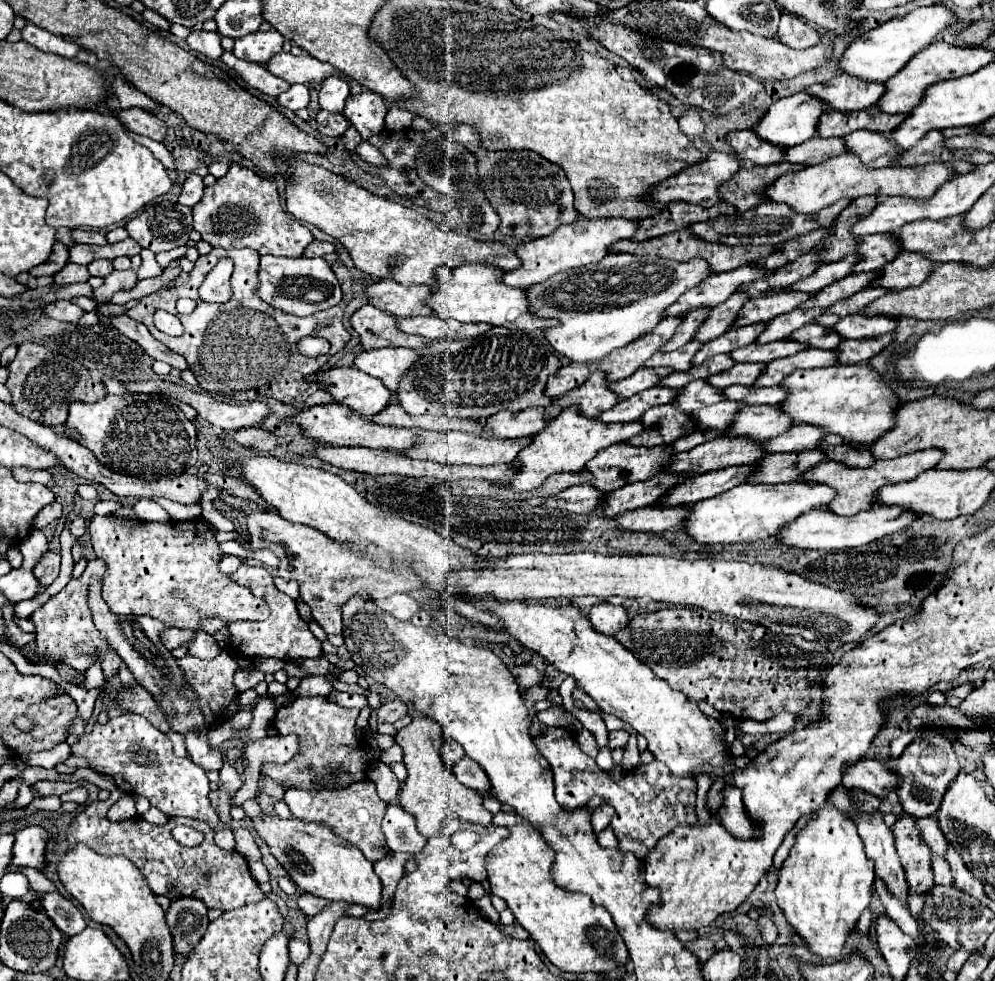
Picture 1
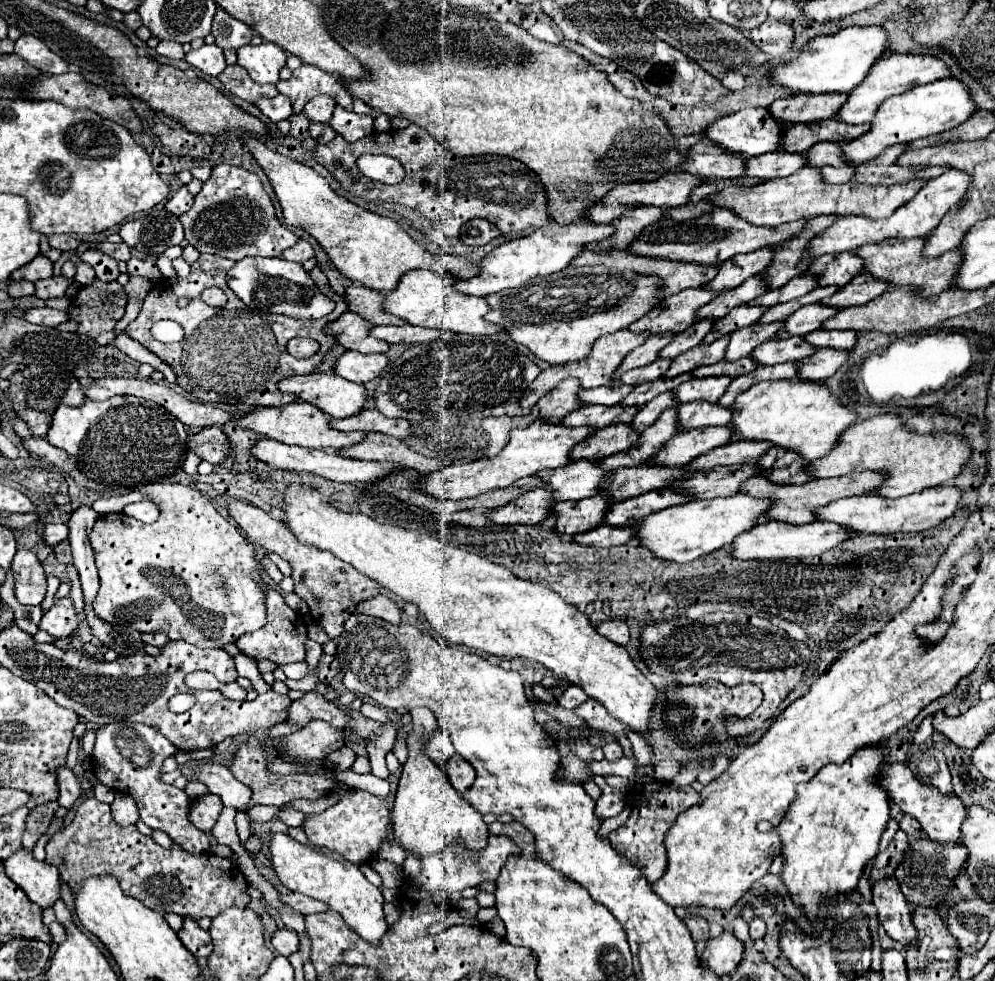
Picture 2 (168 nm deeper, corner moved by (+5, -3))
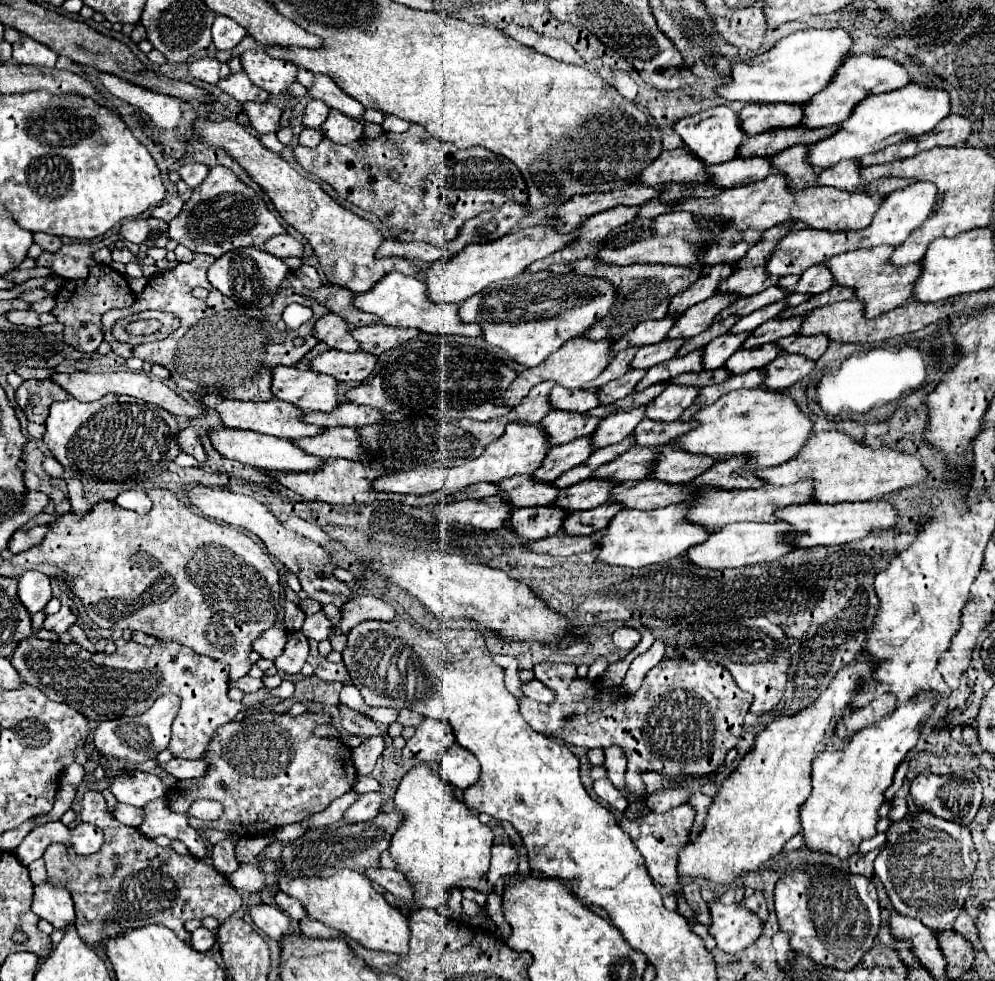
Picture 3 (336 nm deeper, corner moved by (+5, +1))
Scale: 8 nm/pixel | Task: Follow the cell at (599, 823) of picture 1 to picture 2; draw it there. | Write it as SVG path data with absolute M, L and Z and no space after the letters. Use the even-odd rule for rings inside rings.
M594 776L594 782L602 788L602 796L596 802L596 810L594 810L596 816L600 820L604 820L604 818L620 814L624 810L626 802L628 802L626 794L620 792L620 790L616 790L616 788L612 788L612 786L608 786L606 780L604 780L604 776Z

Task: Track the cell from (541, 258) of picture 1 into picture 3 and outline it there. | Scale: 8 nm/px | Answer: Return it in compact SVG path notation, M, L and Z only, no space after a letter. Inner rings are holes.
M534 226L534 228L518 230L514 234L506 234L500 240L492 240L484 244L470 244L468 248L454 254L452 258L436 260L424 270L426 292L430 300L436 304L458 304L482 292L490 282L514 278L522 274L532 262L542 260L554 254L556 250L562 250L572 240L574 240L574 234L558 234L554 228Z

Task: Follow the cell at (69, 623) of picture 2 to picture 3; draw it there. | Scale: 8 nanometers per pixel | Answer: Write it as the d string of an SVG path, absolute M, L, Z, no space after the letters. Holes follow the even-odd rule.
M62 606L60 612L56 612L56 614L52 614L52 616L46 616L44 628L62 634L62 632L66 632L74 622L76 622L76 614L74 614L70 608Z

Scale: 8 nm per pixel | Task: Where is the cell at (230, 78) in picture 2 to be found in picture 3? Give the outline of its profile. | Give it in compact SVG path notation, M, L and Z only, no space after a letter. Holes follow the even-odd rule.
M238 72L238 74L230 74L230 78L226 80L220 80L218 82L218 88L226 94L230 94L236 102L244 104L244 102L266 102L268 100L268 92L264 92L262 88L254 86L248 76L244 72Z

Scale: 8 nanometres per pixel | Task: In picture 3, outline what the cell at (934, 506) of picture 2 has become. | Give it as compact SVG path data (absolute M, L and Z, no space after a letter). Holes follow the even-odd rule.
M842 502L842 504L798 504L776 510L776 518L790 524L786 540L800 550L814 546L848 544L866 538L874 530L896 526L896 512L888 502Z

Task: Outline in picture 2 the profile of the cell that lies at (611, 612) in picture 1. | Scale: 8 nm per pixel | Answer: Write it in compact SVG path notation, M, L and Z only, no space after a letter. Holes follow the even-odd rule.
M604 620L596 626L596 632L600 632L602 636L606 636L608 640L620 644L620 646L626 646L628 640L630 640L630 632L628 632L628 626L626 622L622 620Z

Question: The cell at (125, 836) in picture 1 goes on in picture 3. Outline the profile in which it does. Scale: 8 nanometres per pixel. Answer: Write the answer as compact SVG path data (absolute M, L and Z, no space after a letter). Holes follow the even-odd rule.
M86 792L82 800L82 822L90 822L104 832L104 846L90 856L68 854L64 844L50 844L44 852L44 862L48 870L48 880L52 884L60 884L72 894L76 906L76 930L80 938L90 948L104 950L104 940L116 938L118 934L130 932L132 928L142 928L148 924L162 924L170 928L182 942L190 940L190 932L184 930L186 920L204 920L208 916L218 922L228 920L242 904L240 894L228 884L226 876L216 872L212 866L204 864L194 856L180 856L172 848L162 848L154 840L142 836L136 828L120 824L106 810L106 802L100 792Z

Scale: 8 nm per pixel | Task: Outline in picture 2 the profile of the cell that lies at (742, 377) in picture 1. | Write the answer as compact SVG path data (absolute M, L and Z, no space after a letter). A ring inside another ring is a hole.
M710 376L710 378L694 378L690 382L684 382L676 388L676 394L680 396L678 402L694 402L694 400L708 400L716 402L724 392L728 390L728 384L732 382L732 376Z

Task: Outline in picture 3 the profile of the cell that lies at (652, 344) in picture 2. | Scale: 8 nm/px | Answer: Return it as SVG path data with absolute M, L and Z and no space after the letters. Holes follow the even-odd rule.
M626 348L624 352L618 352L618 354L612 358L612 362L608 364L608 368L606 368L596 380L592 380L592 384L586 384L584 388L600 388L600 386L608 384L610 380L616 380L616 378L624 376L626 370L630 370L630 360L634 358L636 350L638 350L638 348Z

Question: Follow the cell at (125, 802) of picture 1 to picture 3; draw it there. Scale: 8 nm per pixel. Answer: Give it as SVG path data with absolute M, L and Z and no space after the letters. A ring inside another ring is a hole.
M118 802L114 816L116 816L122 824L134 826L134 828L138 828L138 826L144 822L144 810L142 810L142 808L126 806L126 804L122 804L122 802Z

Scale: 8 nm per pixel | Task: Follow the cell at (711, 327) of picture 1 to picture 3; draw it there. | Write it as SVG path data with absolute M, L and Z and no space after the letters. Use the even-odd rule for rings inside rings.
M662 340L660 344L652 344L652 346L644 346L636 352L636 356L632 358L630 368L634 370L648 370L656 364L662 364L670 358L676 356L676 350L682 346L682 340Z

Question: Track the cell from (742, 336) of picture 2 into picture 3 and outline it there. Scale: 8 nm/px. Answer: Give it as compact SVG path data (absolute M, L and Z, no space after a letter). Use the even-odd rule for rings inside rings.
M750 332L746 334L724 334L714 338L712 342L708 342L702 350L702 364L704 370L716 370L722 368L724 362L736 352L740 350L740 344L750 336Z

